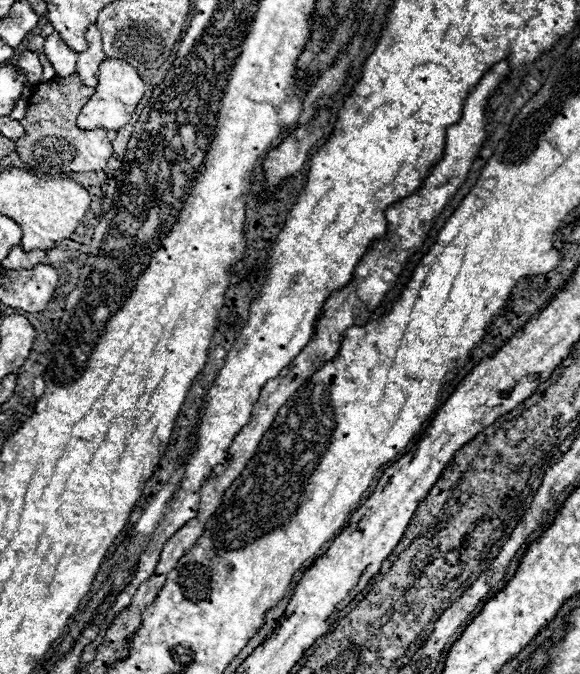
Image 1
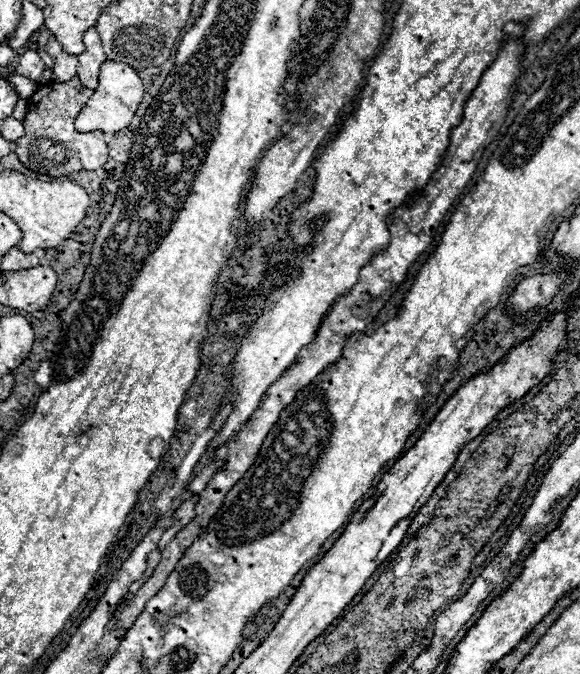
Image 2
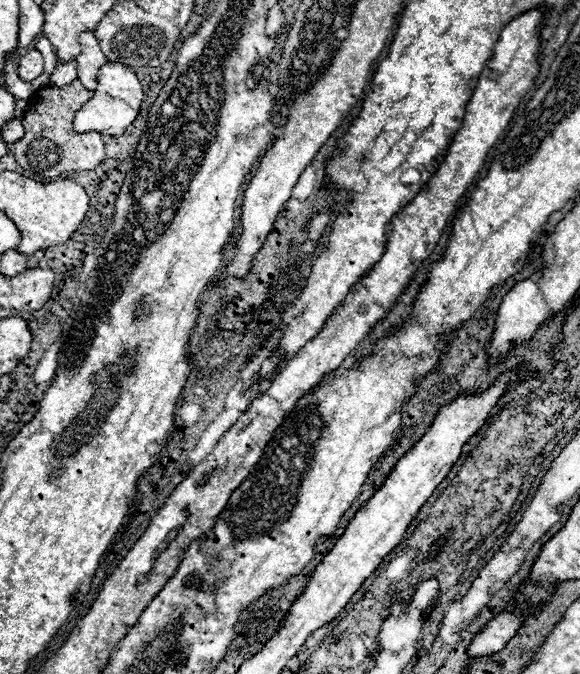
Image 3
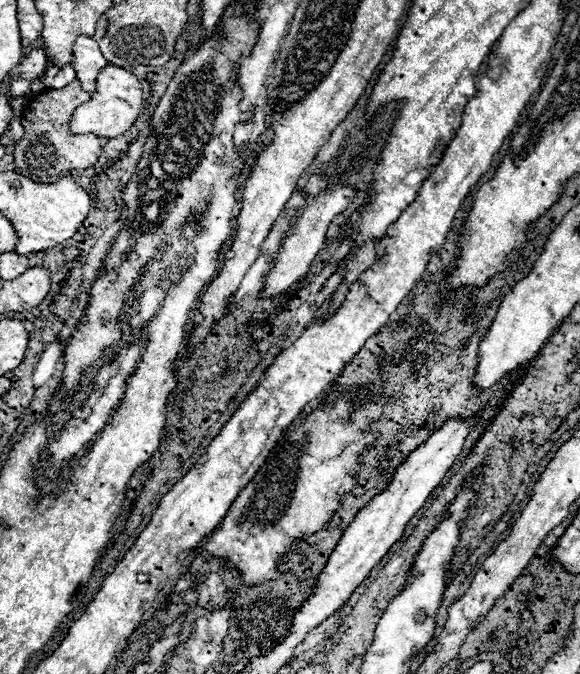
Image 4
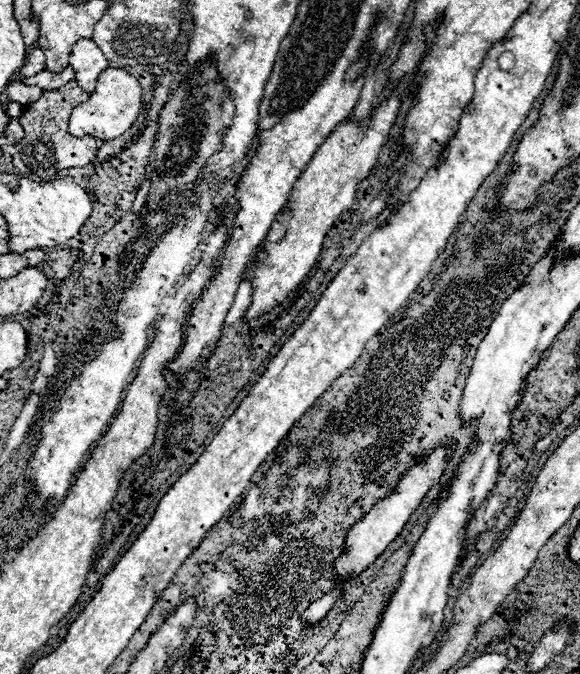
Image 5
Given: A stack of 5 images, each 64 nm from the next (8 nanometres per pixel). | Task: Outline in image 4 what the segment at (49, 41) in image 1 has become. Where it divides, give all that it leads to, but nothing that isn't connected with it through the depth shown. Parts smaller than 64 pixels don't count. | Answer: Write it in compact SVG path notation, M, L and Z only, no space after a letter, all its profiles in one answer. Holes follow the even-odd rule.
M70 64L64 66L64 68L50 68L48 74L50 74L50 76L42 76L44 88L54 88L54 90L58 90L58 88L64 88L68 82L76 80L76 72L74 72L74 68L72 68Z

